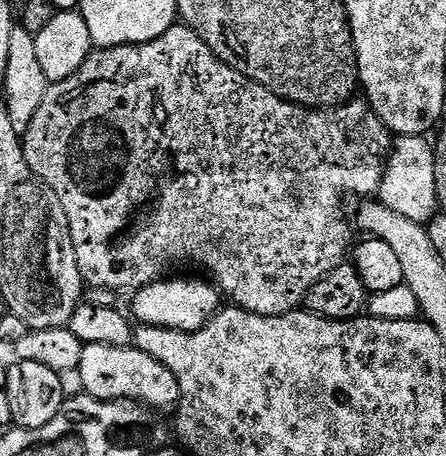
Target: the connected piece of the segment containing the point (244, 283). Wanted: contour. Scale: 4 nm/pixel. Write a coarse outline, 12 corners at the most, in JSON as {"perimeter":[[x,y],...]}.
{"perimeter":[[193,26],[103,47],[21,136],[91,288],[206,267],[289,315],[392,132]]}

